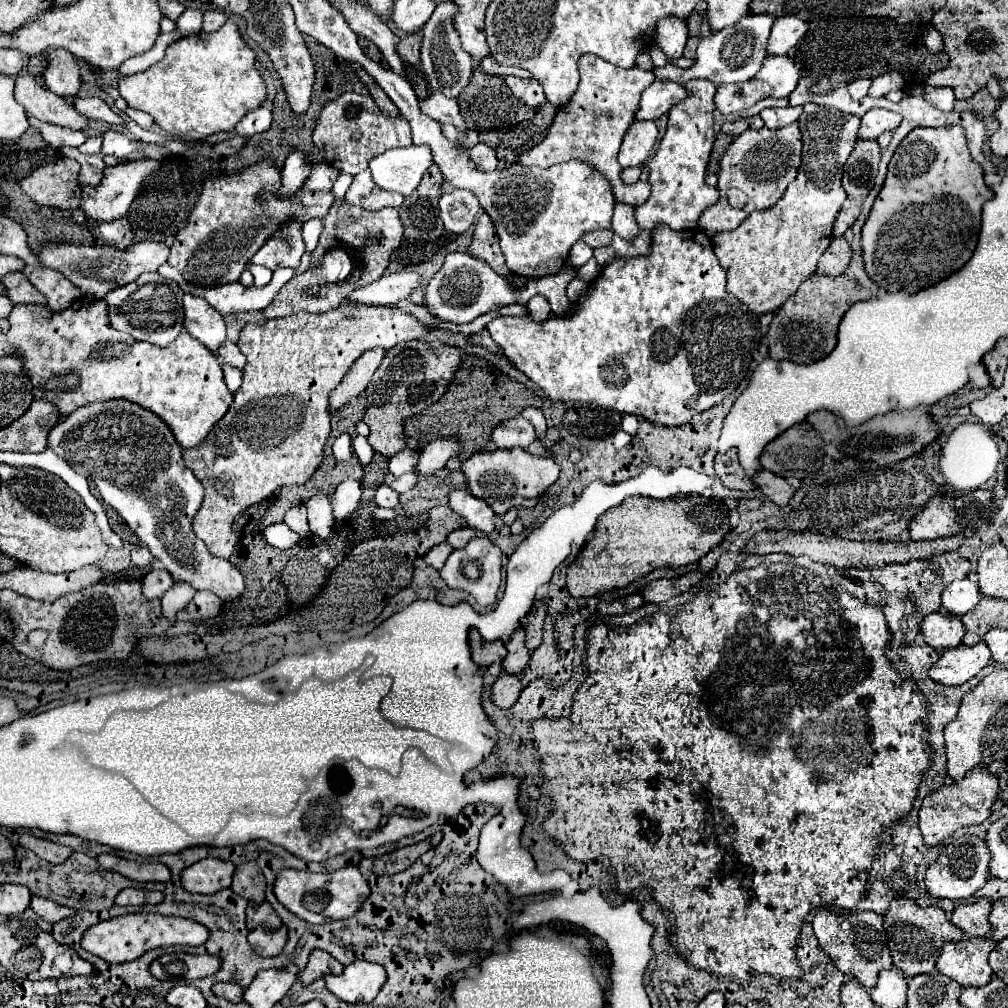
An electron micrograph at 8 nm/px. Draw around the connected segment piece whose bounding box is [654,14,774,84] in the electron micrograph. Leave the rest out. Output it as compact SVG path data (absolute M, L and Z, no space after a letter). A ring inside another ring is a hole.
M756 14L756 16L744 16L740 22L712 32L708 38L702 38L698 52L696 52L696 64L688 70L682 70L674 64L666 64L662 68L654 68L654 76L660 82L676 82L686 84L692 78L706 78L714 84L730 84L730 82L742 82L752 78L766 58L766 40L770 36L770 28L774 24L774 18L768 14Z

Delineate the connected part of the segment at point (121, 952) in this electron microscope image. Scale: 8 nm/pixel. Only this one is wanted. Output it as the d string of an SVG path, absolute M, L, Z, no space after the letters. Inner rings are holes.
M124 914L118 918L110 918L104 922L98 922L96 926L88 928L82 938L82 948L90 954L96 954L98 958L120 964L140 958L144 952L164 946L176 946L176 944L188 944L188 946L200 946L208 940L210 930L196 920L176 918L176 916L162 916L162 914Z

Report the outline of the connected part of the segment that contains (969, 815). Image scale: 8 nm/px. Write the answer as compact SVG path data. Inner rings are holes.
M978 766L970 770L962 782L954 782L950 786L942 786L936 792L928 794L920 808L920 832L928 846L936 846L950 838L958 828L980 824L992 814L992 806L998 800L998 778L988 772L986 766Z

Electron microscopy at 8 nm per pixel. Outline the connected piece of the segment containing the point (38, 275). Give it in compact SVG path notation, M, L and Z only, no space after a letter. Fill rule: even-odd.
M44 266L32 270L28 278L34 288L48 300L48 306L52 306L56 312L70 308L72 302L82 296L82 292L70 280Z

